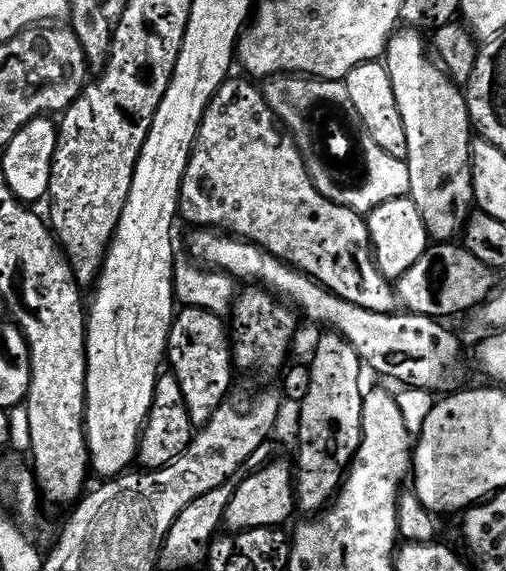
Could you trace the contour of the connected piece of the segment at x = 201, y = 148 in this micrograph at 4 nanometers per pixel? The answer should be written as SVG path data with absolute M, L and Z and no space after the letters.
M243 80L225 81L208 104L196 136L196 146L192 148L192 158L182 179L179 216L183 220L185 217L192 227L219 231L259 245L279 261L293 265L334 295L346 299L346 303L358 303L358 307L366 307L366 311L397 312L393 282L378 271L376 259L372 256L367 220L353 209L326 199L326 195L314 187L300 150L289 134L278 127L277 116L268 106L263 92L257 87L255 89L251 80Z

